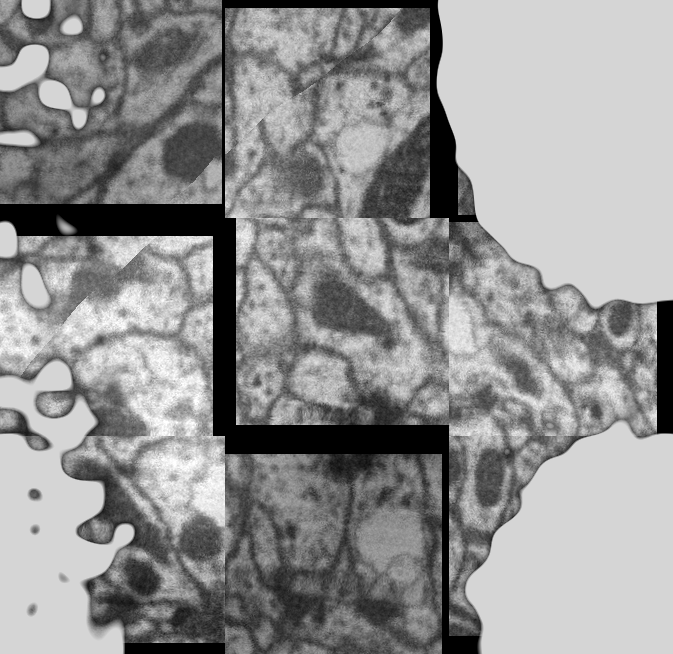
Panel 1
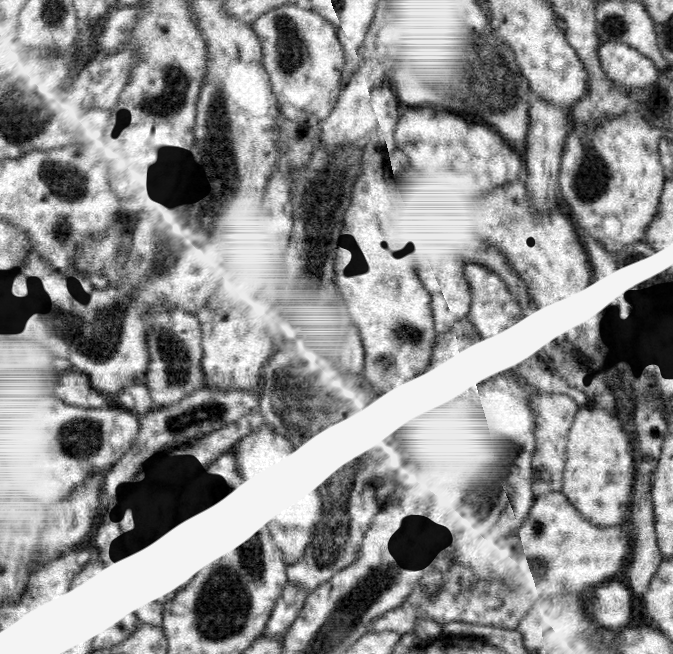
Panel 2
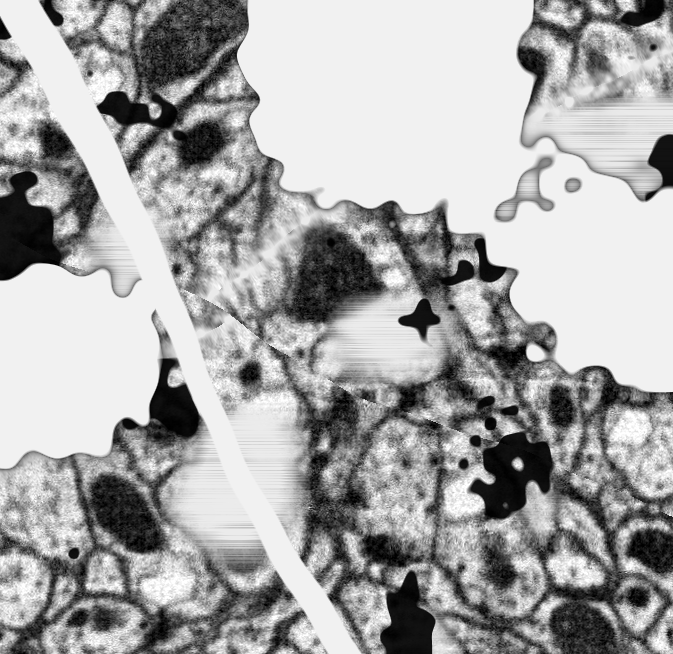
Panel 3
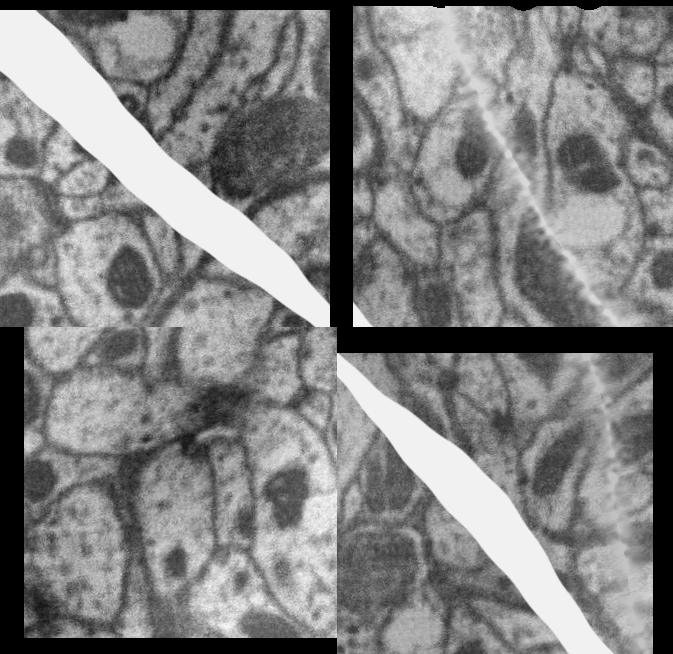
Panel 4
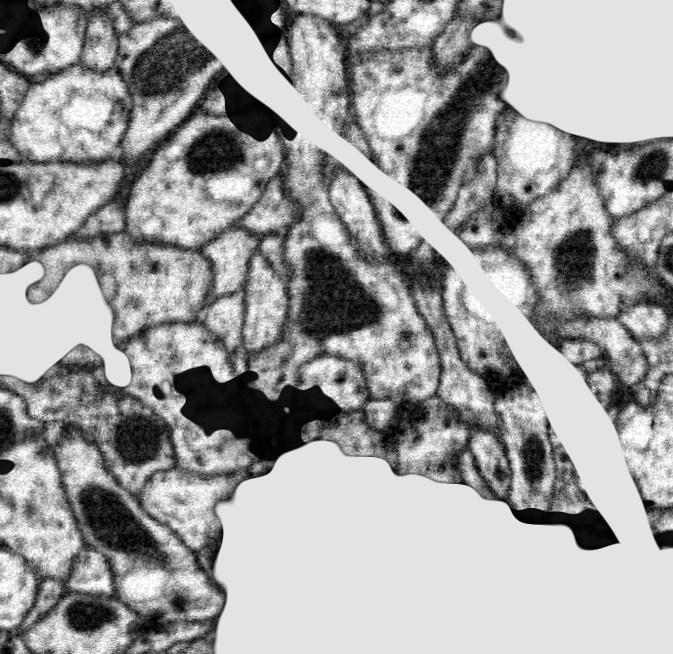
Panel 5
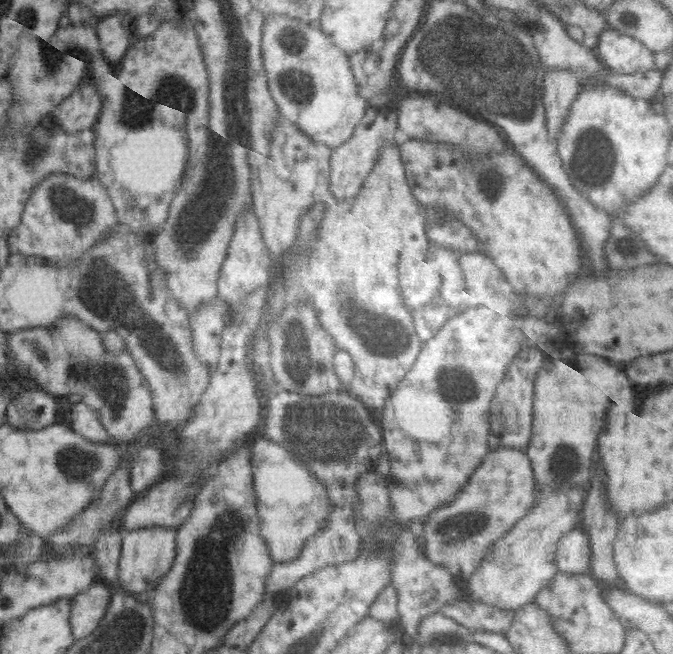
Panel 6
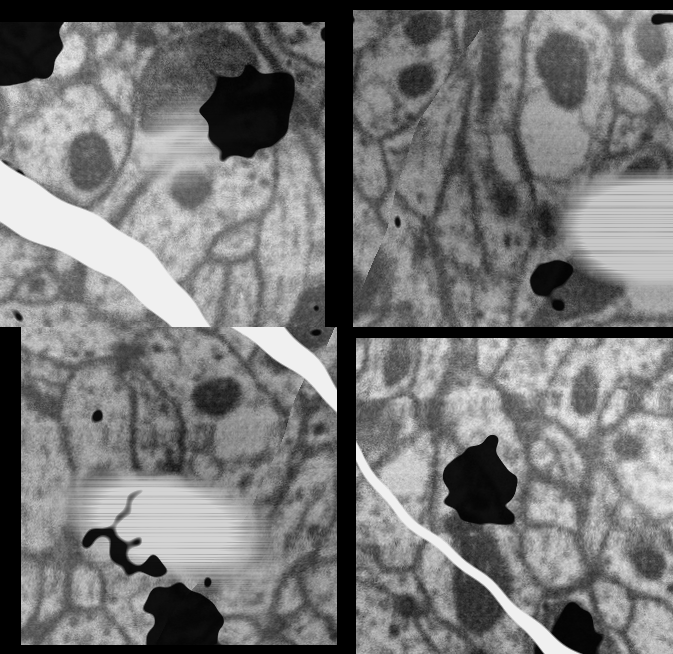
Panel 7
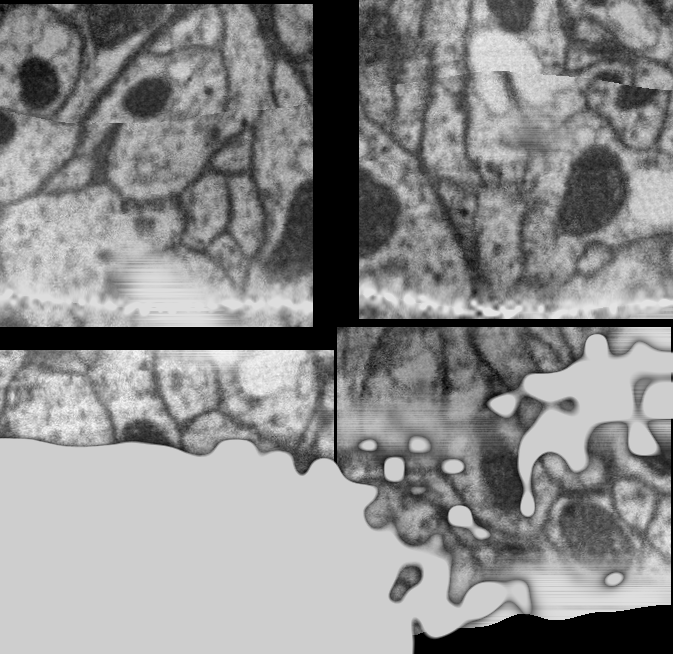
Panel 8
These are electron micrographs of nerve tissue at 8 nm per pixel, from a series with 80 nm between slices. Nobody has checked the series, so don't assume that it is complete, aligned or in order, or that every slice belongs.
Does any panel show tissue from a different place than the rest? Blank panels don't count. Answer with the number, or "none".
none

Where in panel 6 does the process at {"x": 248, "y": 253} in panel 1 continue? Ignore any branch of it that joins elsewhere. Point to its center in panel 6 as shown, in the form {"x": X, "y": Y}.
{"x": 487, "y": 298}

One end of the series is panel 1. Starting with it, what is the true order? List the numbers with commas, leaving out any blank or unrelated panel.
1, 5, 3, 8, 7, 6, 4, 2

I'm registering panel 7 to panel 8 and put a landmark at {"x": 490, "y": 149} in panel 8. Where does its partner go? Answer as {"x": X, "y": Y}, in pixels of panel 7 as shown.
{"x": 498, "y": 216}

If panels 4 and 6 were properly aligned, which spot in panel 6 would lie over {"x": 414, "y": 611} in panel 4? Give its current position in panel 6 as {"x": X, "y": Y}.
{"x": 281, "y": 474}

